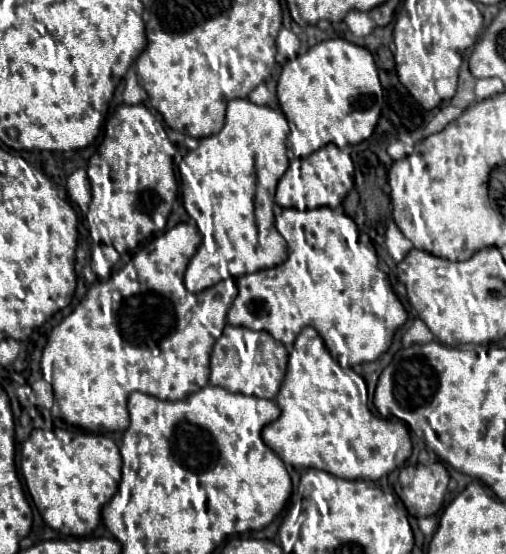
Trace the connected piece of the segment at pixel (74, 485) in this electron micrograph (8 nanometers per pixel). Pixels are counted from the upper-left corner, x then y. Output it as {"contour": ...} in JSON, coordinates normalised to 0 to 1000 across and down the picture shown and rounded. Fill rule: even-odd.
{"contour":[[[119,773],[65,774],[57,792],[42,809],[40,852],[57,894],[73,912],[89,944],[107,957],[121,958],[125,966],[168,969],[196,948],[204,908],[211,908],[231,886],[231,875],[239,865],[239,821],[235,807],[227,803],[219,787],[158,778],[146,782]]]}

